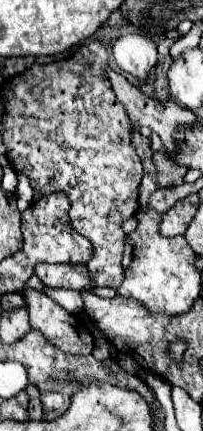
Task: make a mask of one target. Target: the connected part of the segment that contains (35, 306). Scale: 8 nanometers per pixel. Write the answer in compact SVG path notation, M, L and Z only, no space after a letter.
M25 288L23 296L29 312L29 324L33 330L41 332L53 346L63 352L79 356L91 354L93 338L89 334L87 338L81 336L79 326L75 326L73 316L65 308L53 302L47 294L31 288Z

